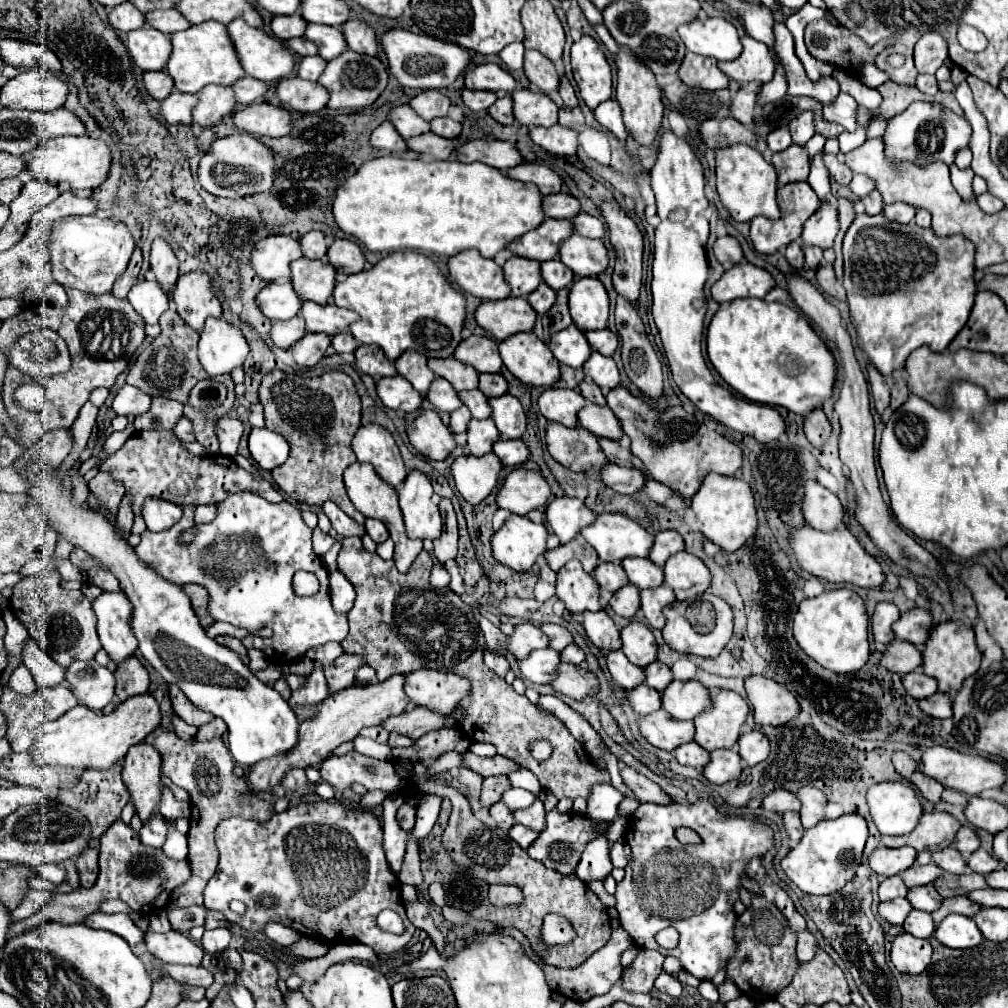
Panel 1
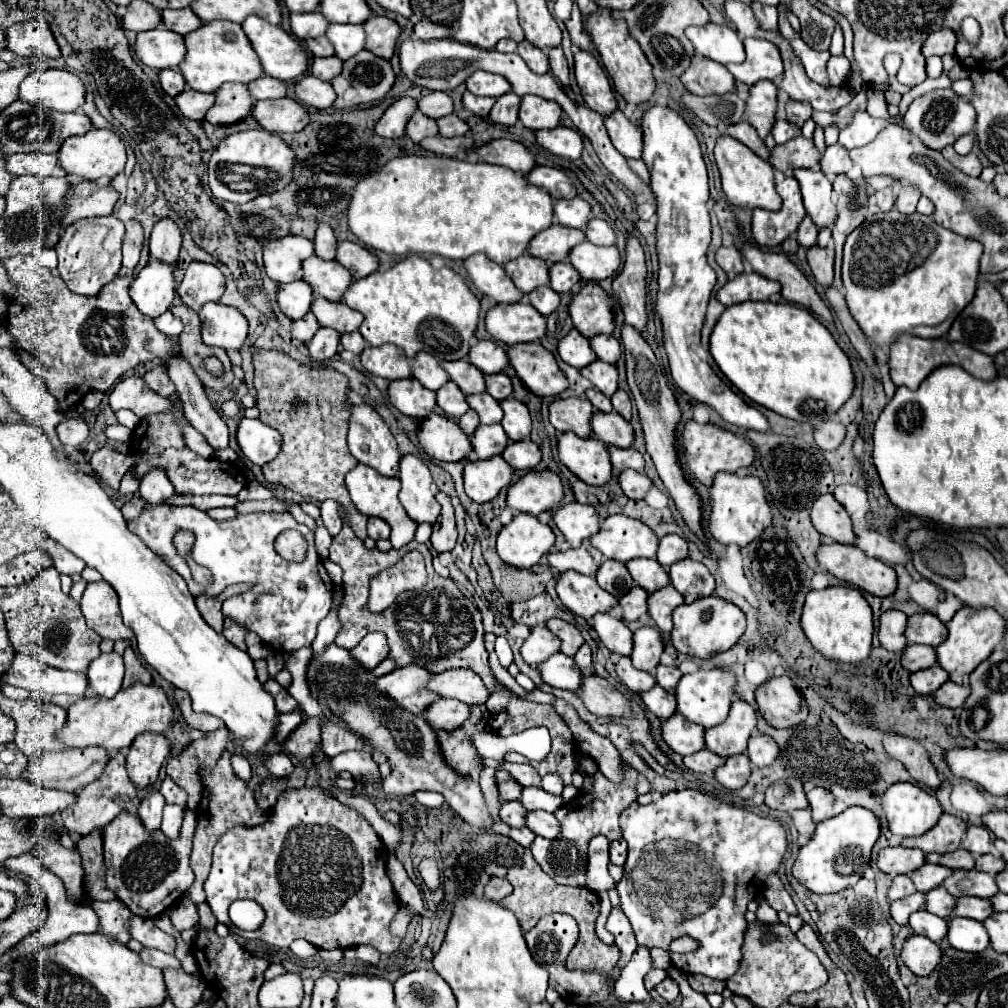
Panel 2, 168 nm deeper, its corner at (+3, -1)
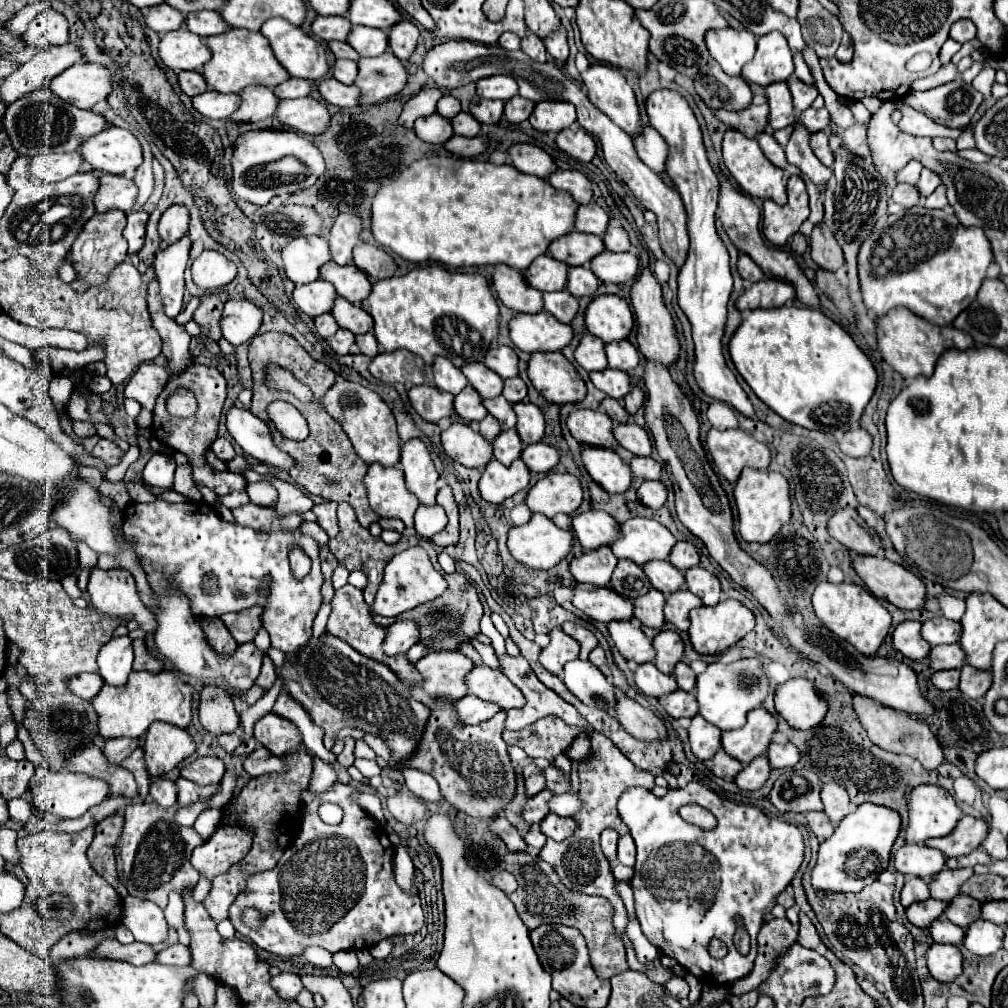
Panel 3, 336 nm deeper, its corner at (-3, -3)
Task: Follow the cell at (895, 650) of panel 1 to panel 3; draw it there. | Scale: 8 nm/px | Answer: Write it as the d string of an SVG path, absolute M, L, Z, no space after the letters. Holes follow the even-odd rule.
M936 645L930 655L928 655L928 663L932 667L932 671L940 671L940 669L960 669L964 665L966 653L962 651L962 647L956 645Z

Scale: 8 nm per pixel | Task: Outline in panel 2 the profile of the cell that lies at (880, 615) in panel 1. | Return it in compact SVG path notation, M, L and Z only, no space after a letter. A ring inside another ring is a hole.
M890 609L880 615L878 623L878 641L886 651L892 653L902 653L904 645L908 645L904 637L904 627L906 627L906 615L902 611Z

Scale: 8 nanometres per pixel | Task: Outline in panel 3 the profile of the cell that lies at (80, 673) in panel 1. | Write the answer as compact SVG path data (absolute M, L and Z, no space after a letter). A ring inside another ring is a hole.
M112 637L98 653L98 667L100 675L110 685L124 685L130 671L132 671L132 639L126 637Z

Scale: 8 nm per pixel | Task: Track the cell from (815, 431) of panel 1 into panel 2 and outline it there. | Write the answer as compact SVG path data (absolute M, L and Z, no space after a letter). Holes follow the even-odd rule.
M828 419L814 429L814 441L818 449L826 449L826 451L836 449L842 443L844 435L846 435L846 427L836 419Z

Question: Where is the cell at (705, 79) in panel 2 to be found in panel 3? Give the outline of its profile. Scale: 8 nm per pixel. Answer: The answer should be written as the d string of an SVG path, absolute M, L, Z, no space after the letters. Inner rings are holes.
M710 61L694 79L696 93L702 97L710 109L728 109L742 111L752 103L752 91L742 77L730 77Z

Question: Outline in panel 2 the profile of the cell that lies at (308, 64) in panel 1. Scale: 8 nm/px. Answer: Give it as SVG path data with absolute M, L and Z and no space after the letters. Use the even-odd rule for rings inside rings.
M314 57L312 65L310 65L310 73L314 77L320 77L322 81L330 81L334 79L342 69L342 61L338 57Z

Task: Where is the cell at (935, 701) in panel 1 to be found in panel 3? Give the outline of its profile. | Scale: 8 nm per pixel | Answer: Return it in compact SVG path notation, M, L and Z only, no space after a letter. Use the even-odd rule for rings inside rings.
M970 665L962 667L962 677L960 677L960 691L972 699L980 699L986 695L992 683L992 671L978 671Z

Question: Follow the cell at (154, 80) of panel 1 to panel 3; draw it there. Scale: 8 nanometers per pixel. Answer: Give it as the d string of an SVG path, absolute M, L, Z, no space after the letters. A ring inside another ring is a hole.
M180 71L178 83L180 83L180 89L190 97L196 97L196 95L202 95L204 91L208 91L206 81L202 79L202 73L198 73L198 71Z

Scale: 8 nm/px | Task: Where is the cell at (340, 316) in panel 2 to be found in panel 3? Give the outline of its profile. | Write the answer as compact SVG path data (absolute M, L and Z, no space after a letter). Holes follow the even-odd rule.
M336 299L334 303L334 309L332 309L332 315L336 319L336 323L342 327L342 329L348 329L352 331L354 335L360 335L360 333L368 333L372 331L372 317L358 305L352 305L350 301L346 299Z

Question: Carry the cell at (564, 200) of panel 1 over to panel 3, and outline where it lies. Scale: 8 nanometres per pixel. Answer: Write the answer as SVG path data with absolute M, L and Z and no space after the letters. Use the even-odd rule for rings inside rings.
M590 203L590 205L578 207L576 231L580 231L580 233L594 233L594 235L602 237L604 231L606 231L606 225L608 225L608 213L600 205Z

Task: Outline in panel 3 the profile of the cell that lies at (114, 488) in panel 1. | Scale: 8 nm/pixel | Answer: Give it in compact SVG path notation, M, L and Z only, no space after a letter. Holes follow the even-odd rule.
M100 439L100 441L96 443L96 447L94 447L92 453L94 453L98 459L102 459L108 467L110 467L110 465L118 465L120 459L124 457L124 451L122 451L114 441L110 441L110 439Z

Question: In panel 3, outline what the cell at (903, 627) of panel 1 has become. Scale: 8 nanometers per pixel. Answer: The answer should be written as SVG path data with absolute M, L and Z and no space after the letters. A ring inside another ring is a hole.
M936 615L922 625L922 637L932 647L942 645L942 643L958 643L960 633L962 633L962 625L956 621L950 621L942 615Z

